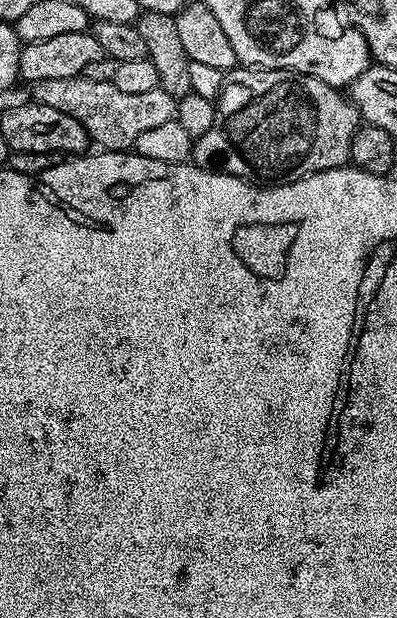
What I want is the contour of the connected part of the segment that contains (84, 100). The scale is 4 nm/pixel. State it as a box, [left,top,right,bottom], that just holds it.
[30,75,176,151]

